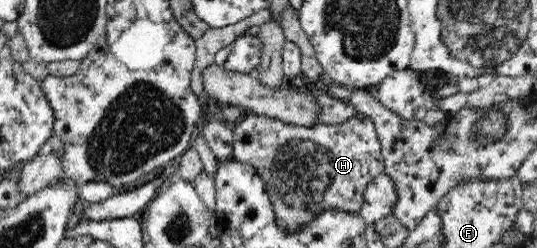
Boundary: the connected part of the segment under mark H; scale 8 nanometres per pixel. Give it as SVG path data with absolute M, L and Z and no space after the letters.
M251 113L232 124L234 158L251 166L266 183L271 203L276 208L279 225L284 229L298 229L312 221L319 211L336 208L346 212L358 212L363 203L365 188L376 176L384 174L381 143L373 119L357 114L338 124L318 123L312 127L292 125L276 118Z

